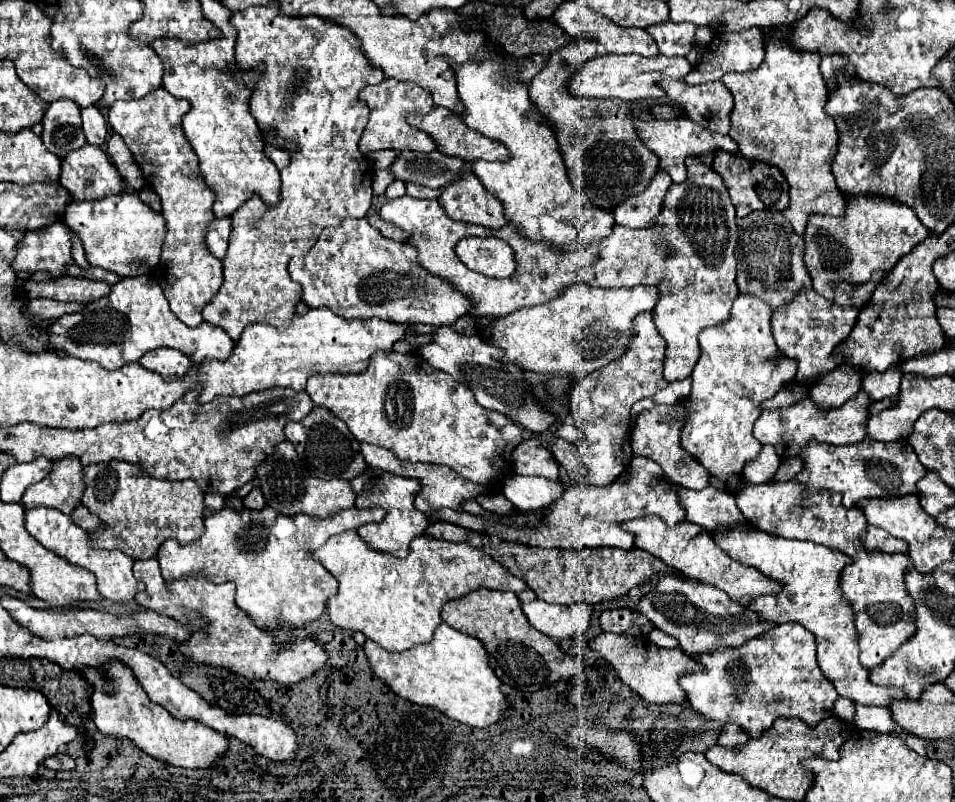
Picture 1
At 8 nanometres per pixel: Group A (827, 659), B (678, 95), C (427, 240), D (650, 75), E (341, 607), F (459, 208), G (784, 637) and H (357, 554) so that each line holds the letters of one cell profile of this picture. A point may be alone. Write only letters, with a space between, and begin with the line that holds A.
A
B
C
D
E H
F
G

